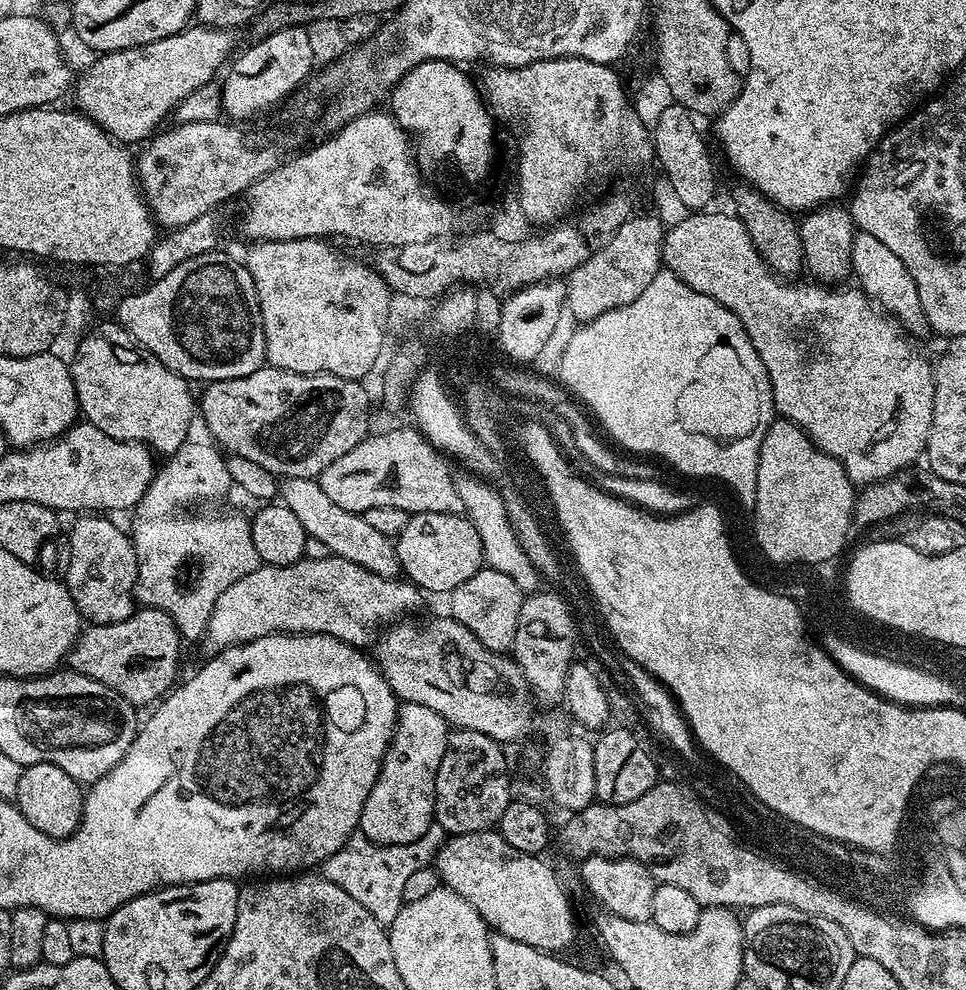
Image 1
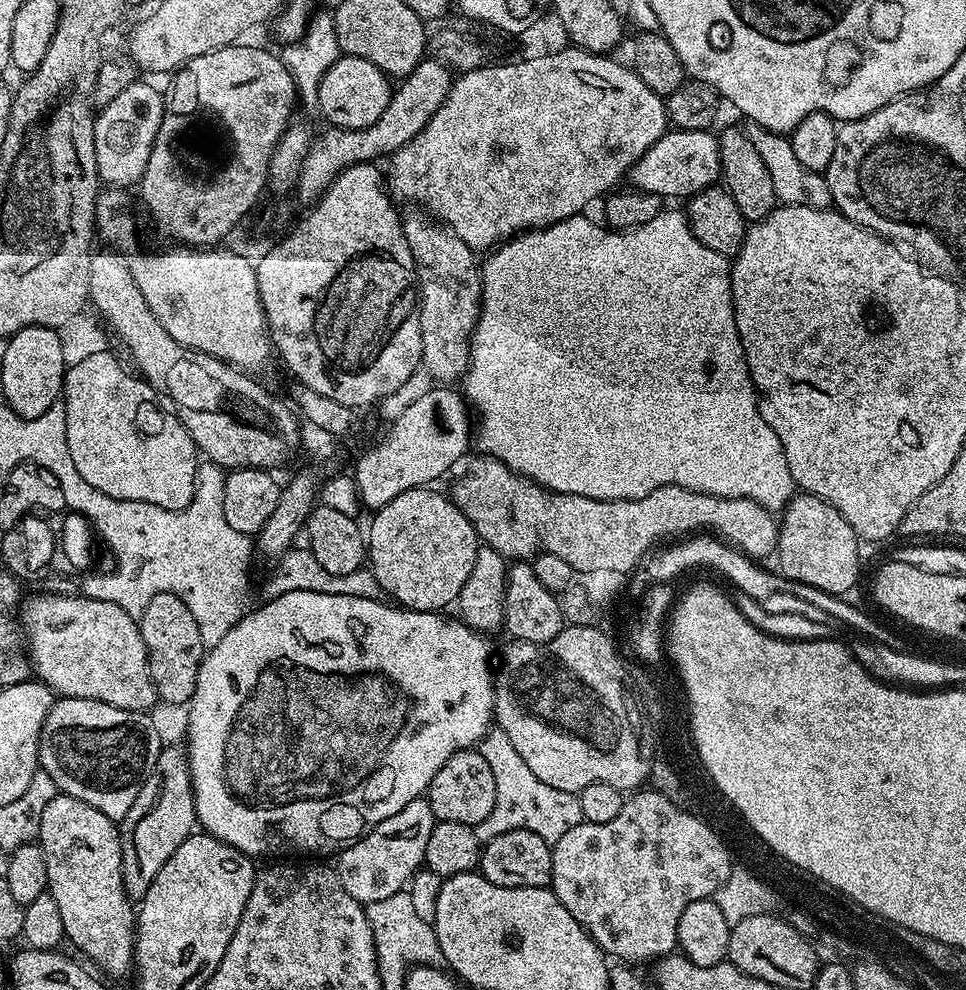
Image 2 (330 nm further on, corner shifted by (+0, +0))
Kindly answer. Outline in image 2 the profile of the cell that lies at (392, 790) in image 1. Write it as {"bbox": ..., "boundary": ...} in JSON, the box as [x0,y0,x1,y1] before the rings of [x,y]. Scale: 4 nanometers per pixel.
{"bbox":[334,798,437,906],"boundary":[[[421,798],[402,806],[398,814],[390,814],[390,818],[378,822],[372,831],[352,841],[334,861],[346,894],[367,906],[370,902],[382,902],[382,898],[390,898],[395,892],[405,891],[406,885],[423,865],[426,842],[430,842],[430,830],[434,830],[437,822],[427,799]]]}

